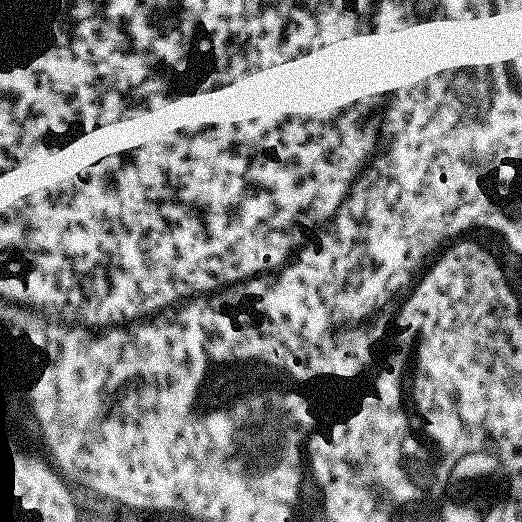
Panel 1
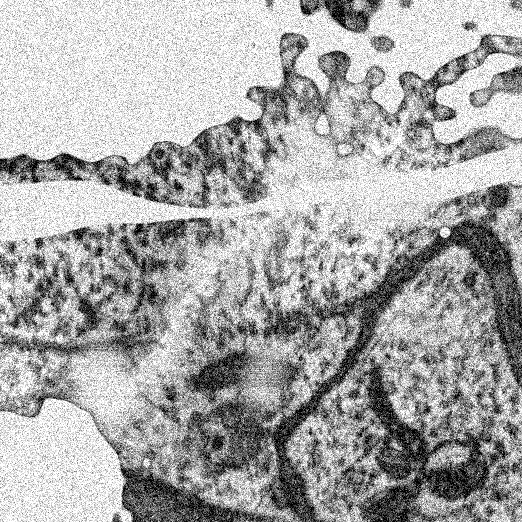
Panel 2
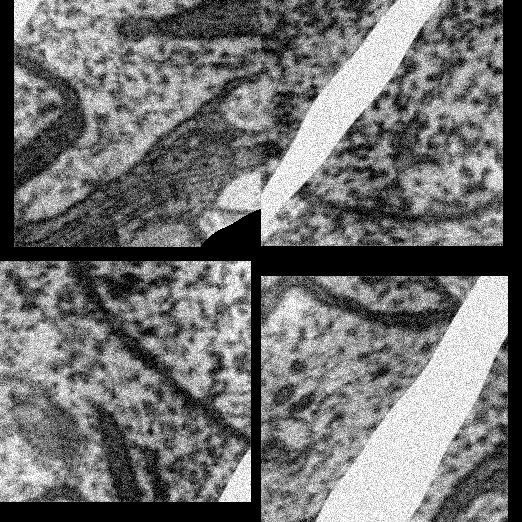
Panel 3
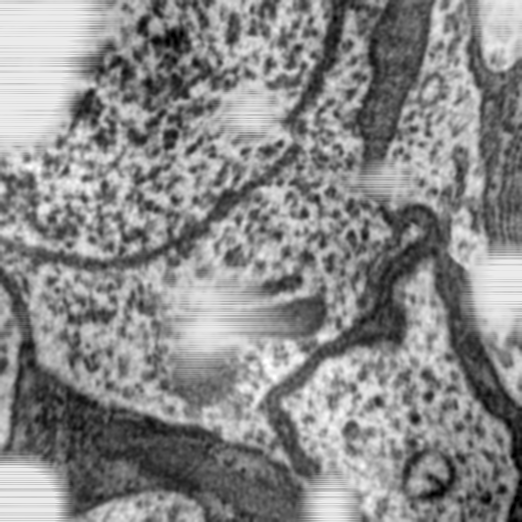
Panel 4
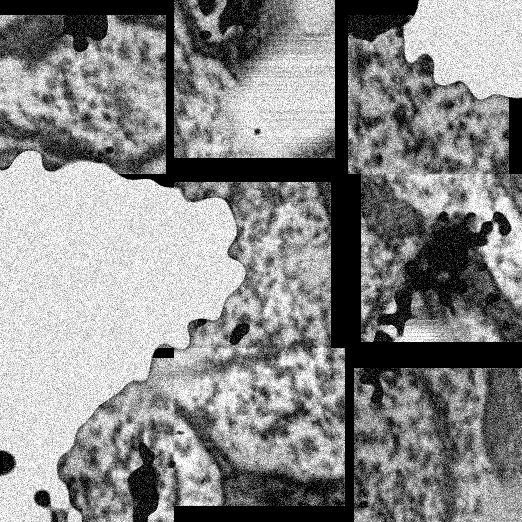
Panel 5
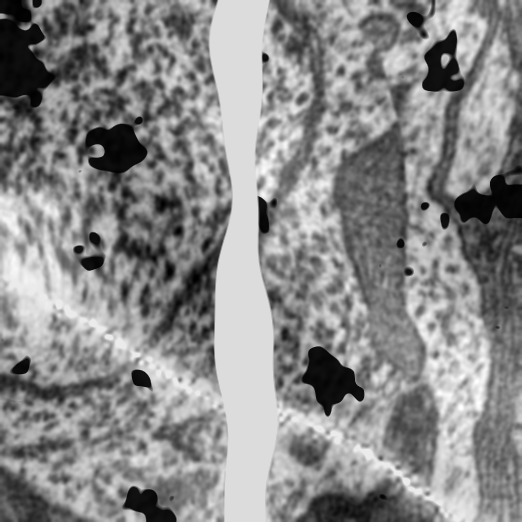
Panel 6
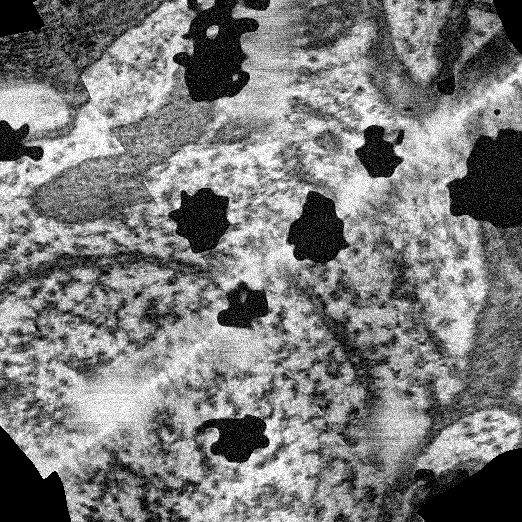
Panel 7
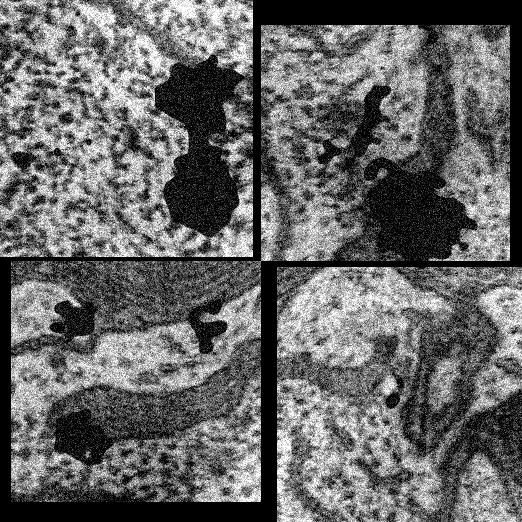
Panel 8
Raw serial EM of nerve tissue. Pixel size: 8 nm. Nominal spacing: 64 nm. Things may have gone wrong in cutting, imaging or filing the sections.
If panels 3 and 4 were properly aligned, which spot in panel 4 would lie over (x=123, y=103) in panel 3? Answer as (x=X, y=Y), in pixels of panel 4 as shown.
(x=439, y=156)

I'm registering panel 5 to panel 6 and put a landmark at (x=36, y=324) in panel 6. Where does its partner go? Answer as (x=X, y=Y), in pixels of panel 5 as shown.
(x=387, y=153)

